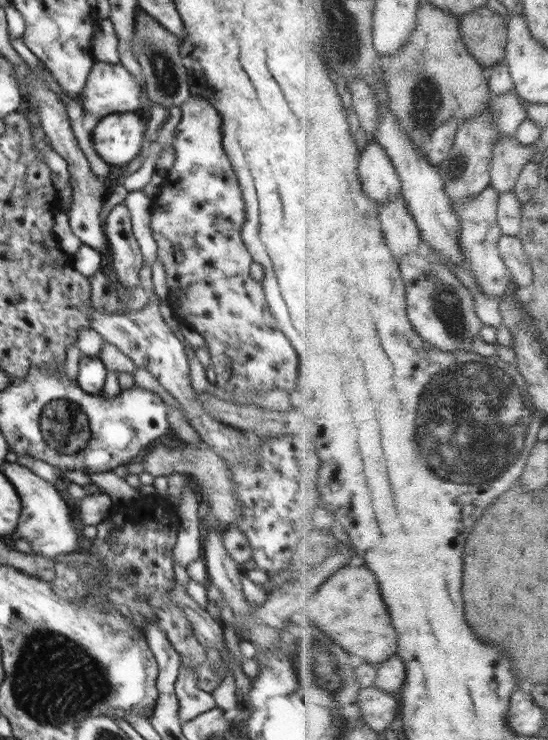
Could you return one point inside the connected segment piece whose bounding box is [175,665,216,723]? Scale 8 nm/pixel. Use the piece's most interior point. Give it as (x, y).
(193, 701)

